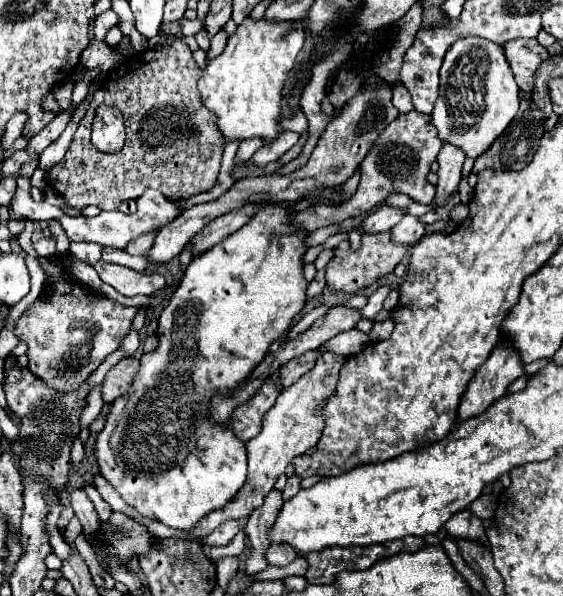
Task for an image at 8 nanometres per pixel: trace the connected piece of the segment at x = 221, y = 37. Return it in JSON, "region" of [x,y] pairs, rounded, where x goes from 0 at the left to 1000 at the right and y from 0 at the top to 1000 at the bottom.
{"region":[[[389,52],[378,65],[375,65],[375,82],[368,89],[368,99],[382,99],[385,92],[396,89],[400,82],[400,72],[403,72],[403,55],[400,52]]]}

